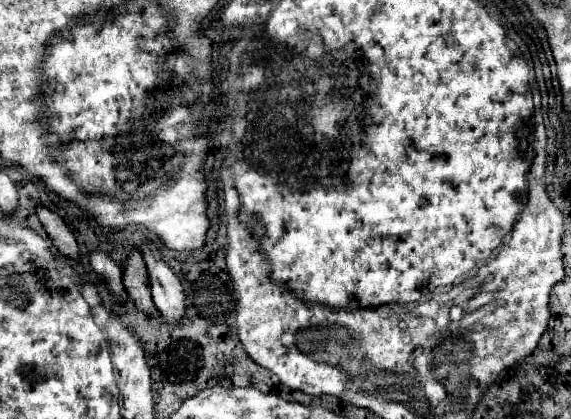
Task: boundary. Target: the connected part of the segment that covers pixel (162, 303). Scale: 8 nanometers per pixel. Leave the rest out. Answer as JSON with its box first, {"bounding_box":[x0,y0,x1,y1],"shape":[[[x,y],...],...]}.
{"bounding_box":[140,245,186,325],"shape":[[[142,245],[140,251],[148,267],[154,305],[170,325],[178,325],[186,315],[186,293],[182,289],[180,279],[170,271],[164,261],[158,261],[152,255],[148,245]]]}

